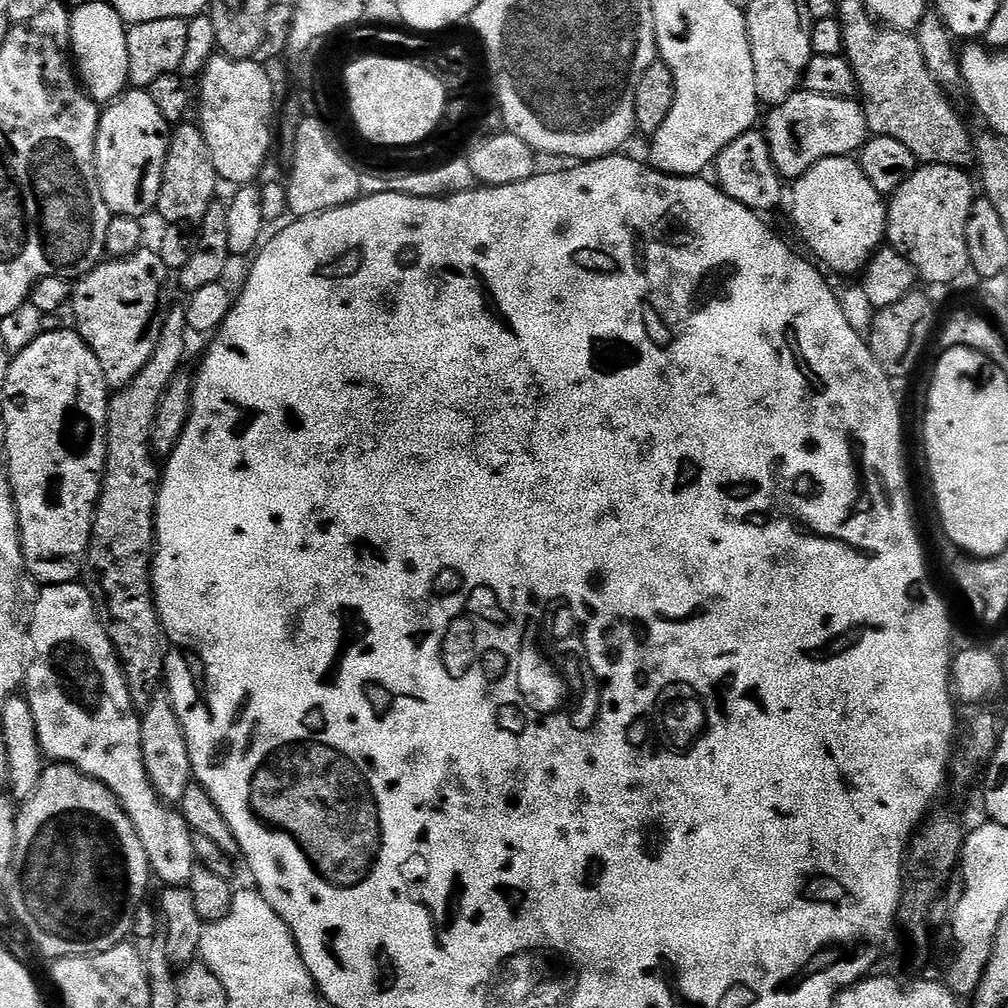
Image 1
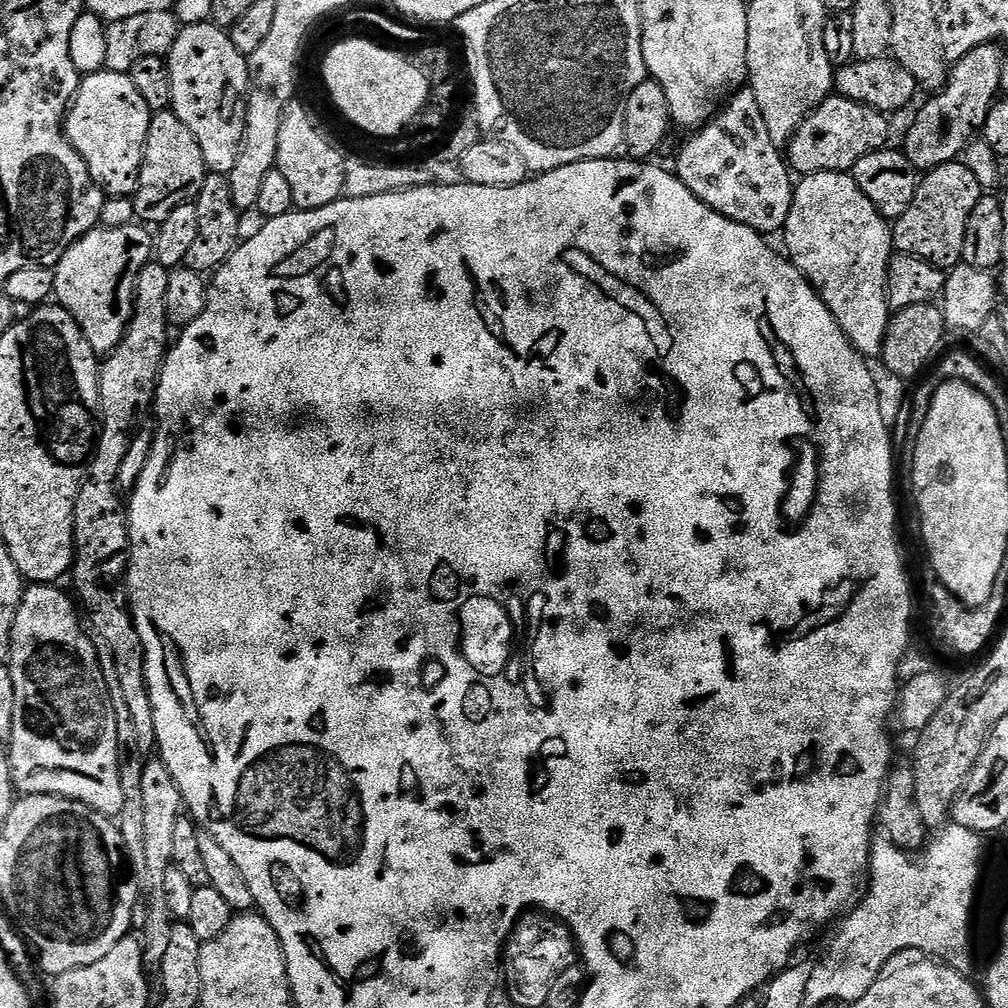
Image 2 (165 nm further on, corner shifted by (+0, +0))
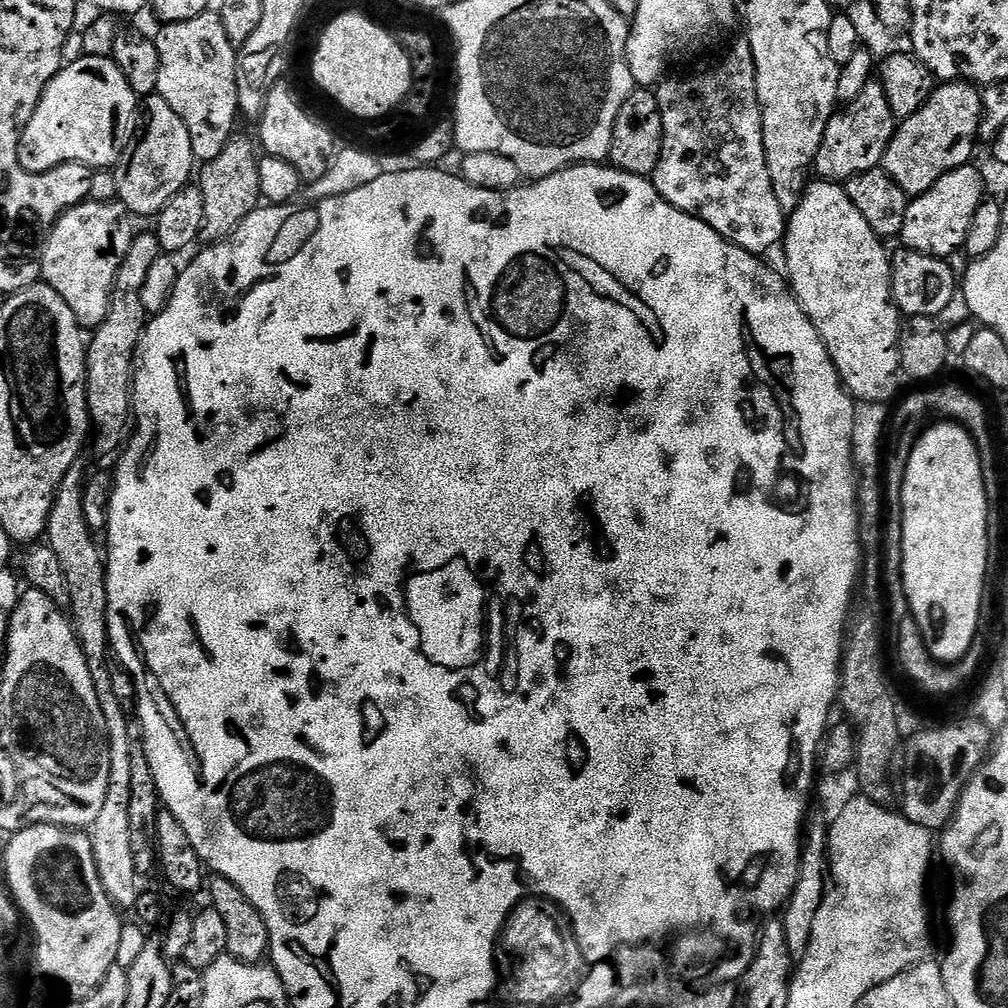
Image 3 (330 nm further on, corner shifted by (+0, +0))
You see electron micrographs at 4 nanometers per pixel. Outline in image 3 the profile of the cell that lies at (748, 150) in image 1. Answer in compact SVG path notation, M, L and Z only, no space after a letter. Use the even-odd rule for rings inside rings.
M740 38L732 44L732 49L721 58L717 64L712 64L709 68L704 68L701 72L692 72L689 76L672 76L660 81L655 85L656 101L662 114L662 154L658 158L658 166L652 171L652 185L658 190L658 194L670 206L682 210L691 216L697 216L706 226L710 226L718 234L722 234L724 240L729 240L731 244L737 244L742 250L765 254L772 247L779 245L784 239L786 231L786 213L782 206L778 206L778 198L774 195L774 186L770 182L770 170L766 166L766 150L764 149L764 139L762 138L762 110L758 102L758 82L756 81L756 67L754 66L754 54L750 50L750 42L746 38Z

